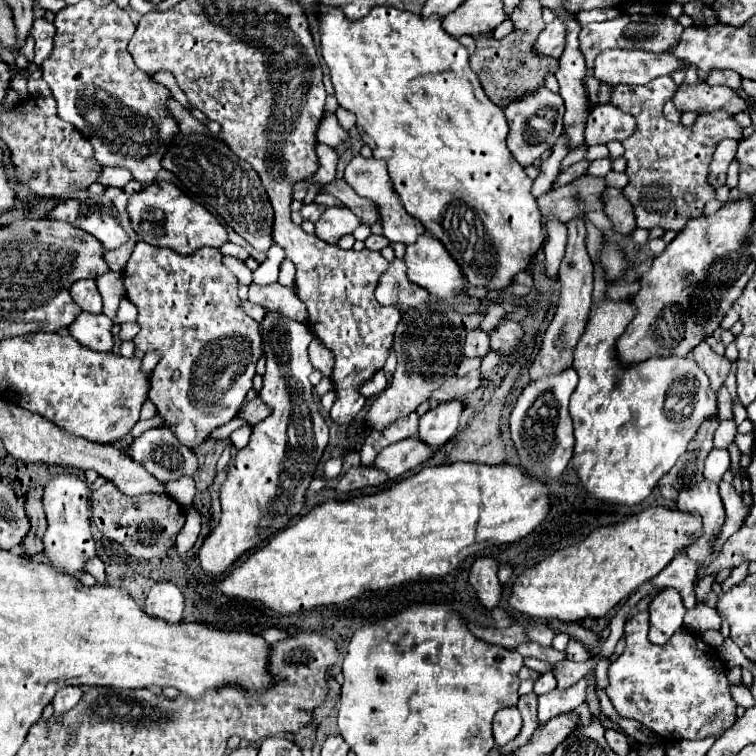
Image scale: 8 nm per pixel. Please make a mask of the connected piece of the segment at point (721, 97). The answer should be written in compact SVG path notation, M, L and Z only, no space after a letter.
M683 84L679 90L673 94L673 104L679 112L697 112L697 114L707 114L715 110L725 110L725 112L741 112L749 104L737 96L735 90L725 88L725 86L709 86L709 84Z

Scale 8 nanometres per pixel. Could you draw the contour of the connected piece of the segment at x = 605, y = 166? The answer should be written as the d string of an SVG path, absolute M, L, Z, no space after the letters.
M603 158L603 160L593 160L589 164L587 174L591 174L591 176L605 176L609 170L611 170L611 160Z

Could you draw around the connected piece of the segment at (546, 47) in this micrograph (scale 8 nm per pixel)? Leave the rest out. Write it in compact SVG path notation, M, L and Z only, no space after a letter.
M553 20L551 24L547 24L547 28L537 36L535 48L533 52L537 52L539 56L551 56L551 58L559 58L565 46L565 22L563 20Z

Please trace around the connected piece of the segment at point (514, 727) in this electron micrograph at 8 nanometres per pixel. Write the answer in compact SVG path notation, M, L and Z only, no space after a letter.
M503 708L493 718L493 738L499 746L511 742L521 732L522 717L517 708Z

